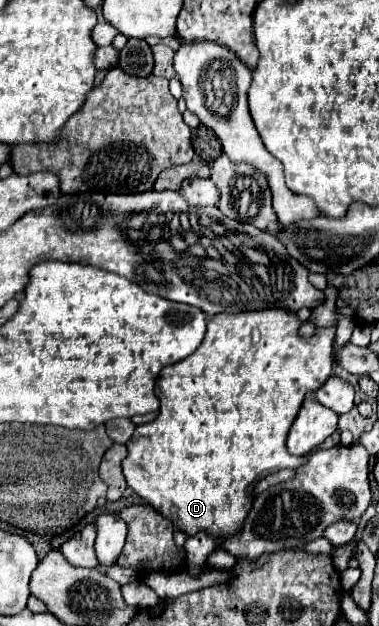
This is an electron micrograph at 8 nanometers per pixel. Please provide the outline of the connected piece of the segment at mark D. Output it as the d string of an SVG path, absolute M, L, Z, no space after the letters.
M269 310L243 312L237 316L213 316L197 352L161 370L157 378L157 396L161 400L159 416L149 424L137 426L127 444L129 454L123 460L123 476L137 496L169 518L175 530L185 536L195 536L197 532L207 532L217 540L237 536L249 514L247 494L259 480L281 468L299 468L313 452L340 443L340 431L336 430L305 456L293 456L287 452L287 432L303 398L321 388L333 372L335 328L319 328L317 336L301 338L297 336L299 326L301 322L293 312Z

